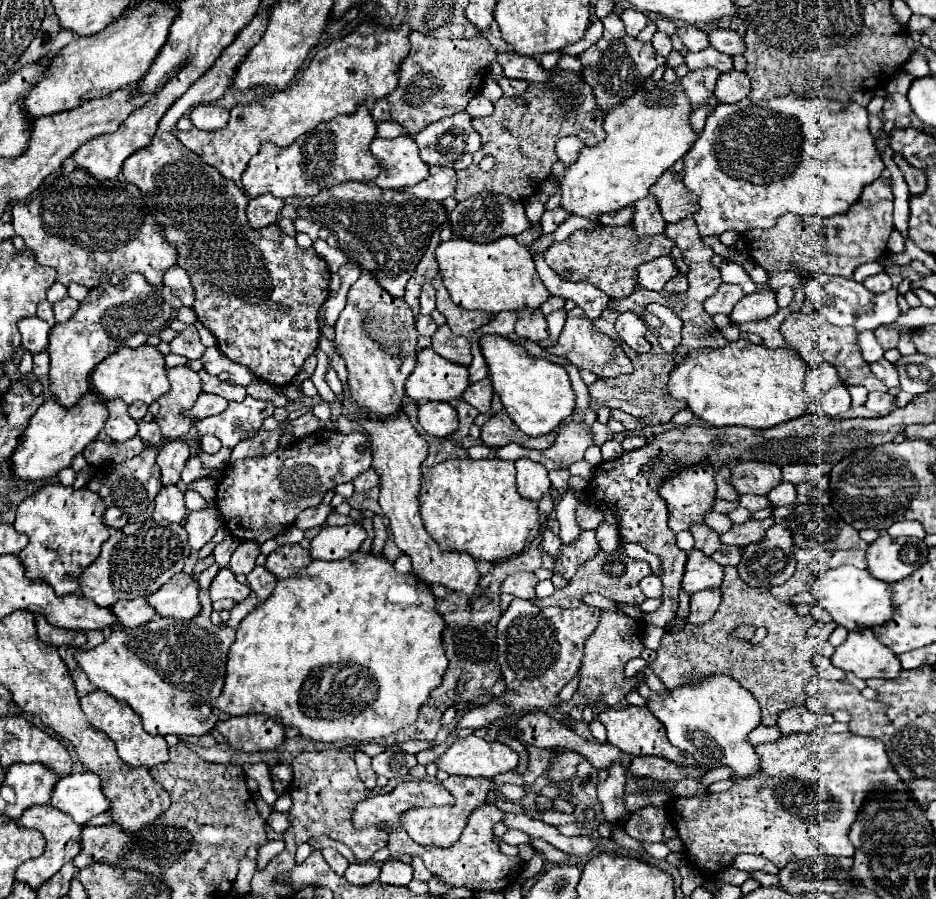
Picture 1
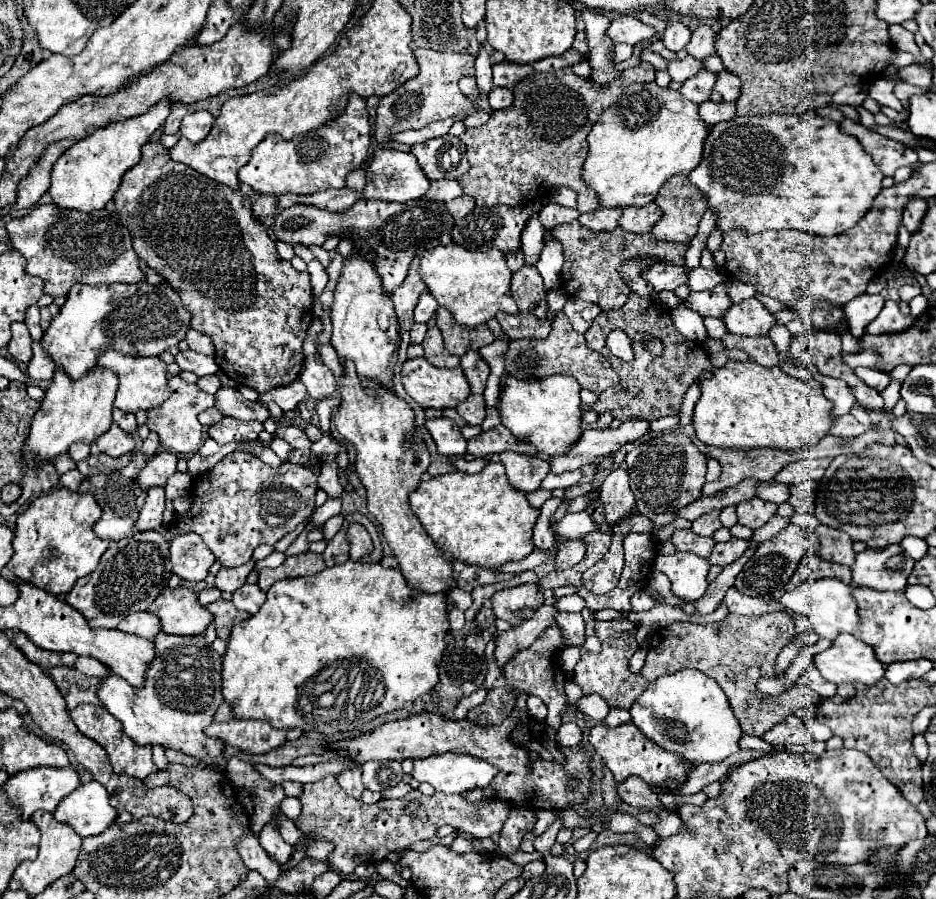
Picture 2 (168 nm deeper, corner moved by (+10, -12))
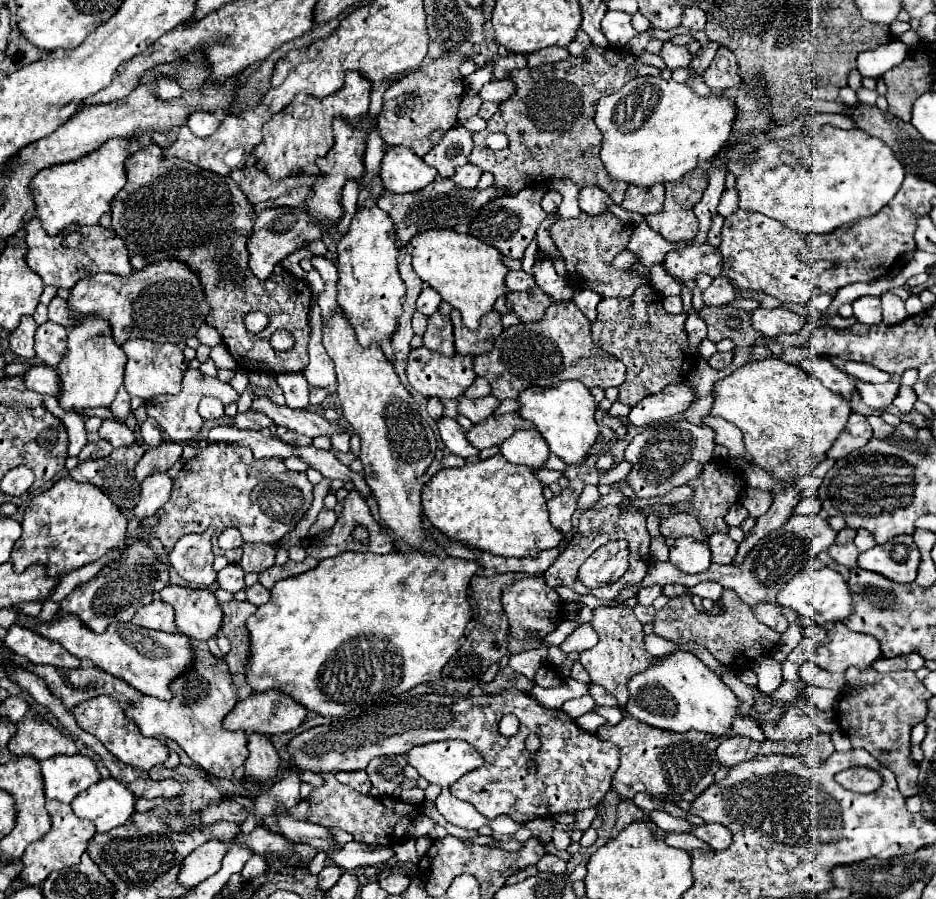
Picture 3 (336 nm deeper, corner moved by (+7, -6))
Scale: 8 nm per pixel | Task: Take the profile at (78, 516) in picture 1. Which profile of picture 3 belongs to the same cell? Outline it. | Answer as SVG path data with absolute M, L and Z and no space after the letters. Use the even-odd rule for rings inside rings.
M71 476L55 482L47 492L35 496L25 508L23 534L15 542L11 564L17 572L25 572L31 564L47 566L49 576L67 574L89 562L99 560L111 548L125 540L127 520L115 504L93 484L77 482Z

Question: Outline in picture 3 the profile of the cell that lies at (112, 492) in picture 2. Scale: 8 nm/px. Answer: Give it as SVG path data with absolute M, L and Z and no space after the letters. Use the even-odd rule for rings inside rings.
M133 444L133 446L127 446L127 448L117 448L113 450L105 460L85 460L85 462L79 462L69 474L71 478L79 480L79 482L91 482L95 484L97 488L101 488L113 504L117 504L123 512L131 512L139 500L139 482L135 478L135 464L141 460L145 448L139 446L139 444Z

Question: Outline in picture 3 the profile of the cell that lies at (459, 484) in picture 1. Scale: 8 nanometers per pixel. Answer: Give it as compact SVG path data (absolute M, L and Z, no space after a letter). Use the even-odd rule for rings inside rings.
M495 454L487 460L477 460L473 464L465 464L461 468L439 470L423 486L421 504L423 504L425 518L447 538L463 542L475 550L497 554L497 556L527 558L527 556L535 556L541 550L557 548L559 542L563 540L561 532L557 532L557 528L553 528L549 522L543 486L536 478L535 472L525 466L509 464L501 454Z

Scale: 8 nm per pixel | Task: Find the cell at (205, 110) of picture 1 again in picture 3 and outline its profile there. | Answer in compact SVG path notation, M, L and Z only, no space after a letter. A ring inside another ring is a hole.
M193 112L187 122L191 132L199 138L211 136L219 128L219 124L221 124L221 116L215 112Z

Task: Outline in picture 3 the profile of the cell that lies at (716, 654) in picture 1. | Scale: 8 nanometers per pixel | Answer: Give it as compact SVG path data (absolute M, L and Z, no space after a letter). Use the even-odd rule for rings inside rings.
M725 590L722 593L722 603L725 606L725 612L719 616L713 616L713 614L697 612L693 602L691 602L689 592L675 596L661 610L655 612L653 632L657 636L663 636L663 638L673 640L677 644L683 644L683 642L703 644L721 664L731 666L735 670L749 666L759 656L770 656L779 643L780 634L771 630L769 626L761 624L753 616L753 608L743 604L733 590Z

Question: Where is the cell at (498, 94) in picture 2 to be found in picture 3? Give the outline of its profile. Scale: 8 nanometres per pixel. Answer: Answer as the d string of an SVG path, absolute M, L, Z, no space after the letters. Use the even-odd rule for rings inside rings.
M491 80L479 90L481 100L505 102L515 92L515 84L511 80Z

